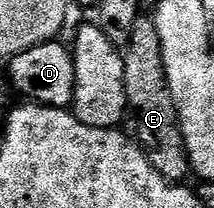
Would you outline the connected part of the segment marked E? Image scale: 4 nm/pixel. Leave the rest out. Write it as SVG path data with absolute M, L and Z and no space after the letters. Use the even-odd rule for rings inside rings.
M139 16L136 20L136 24L132 28L132 36L124 47L122 59L124 60L124 88L126 89L125 133L129 135L134 145L141 148L148 164L152 164L152 168L156 168L156 172L160 172L160 176L164 176L164 180L175 184L185 183L186 177L191 177L192 174L190 153L186 150L186 141L178 123L178 109L172 100L172 92L164 68L164 56L160 48L160 32L154 25L153 17Z

